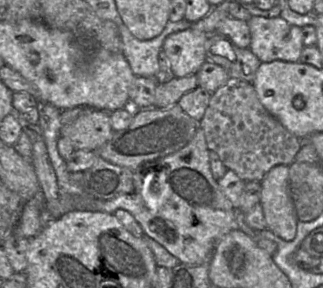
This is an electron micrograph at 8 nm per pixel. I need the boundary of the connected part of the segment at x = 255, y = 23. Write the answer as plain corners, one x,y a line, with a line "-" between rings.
251,16
247,24
251,33
249,49
261,62
299,61
305,47
302,27
290,24
280,16

